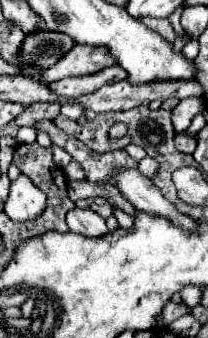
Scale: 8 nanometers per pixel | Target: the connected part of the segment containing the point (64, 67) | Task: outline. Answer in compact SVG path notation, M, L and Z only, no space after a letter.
M75 45L65 57L61 57L53 67L49 67L41 81L51 83L65 77L79 77L79 75L93 75L103 71L105 67L115 65L115 57L105 47L91 47L91 45Z

